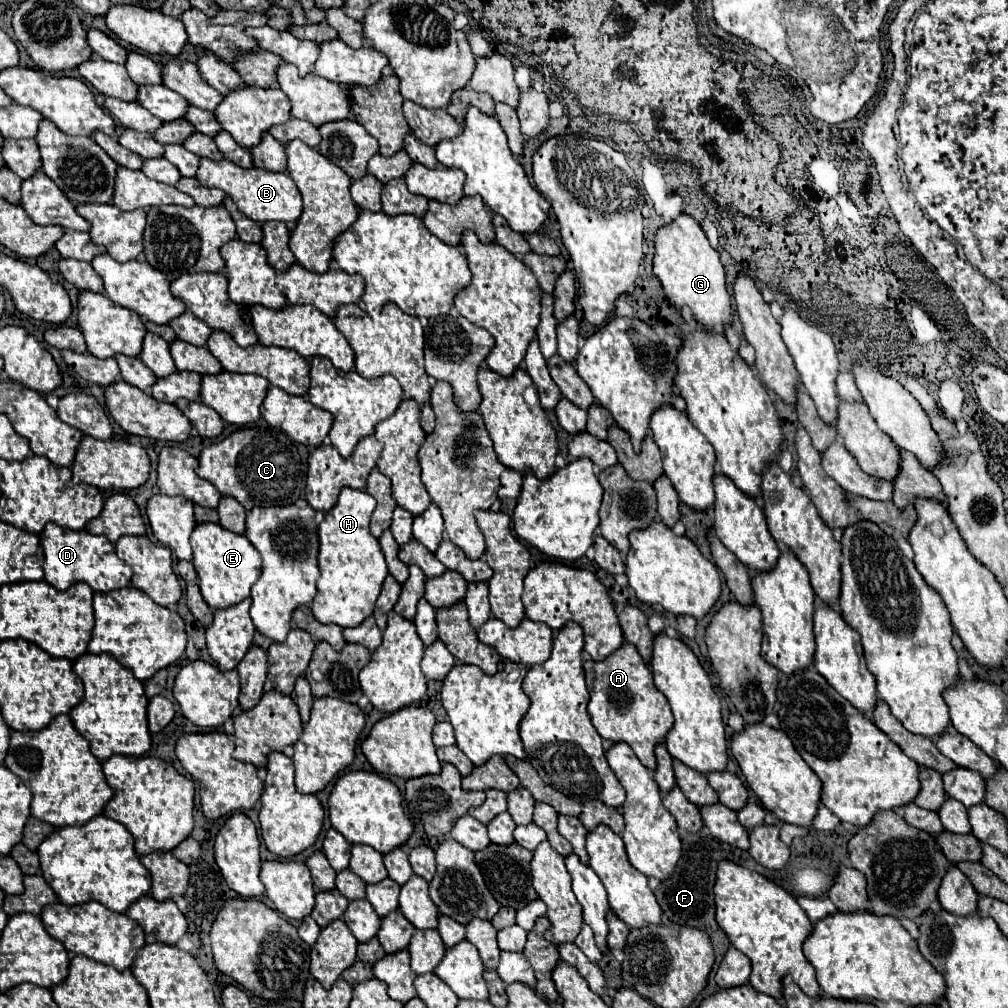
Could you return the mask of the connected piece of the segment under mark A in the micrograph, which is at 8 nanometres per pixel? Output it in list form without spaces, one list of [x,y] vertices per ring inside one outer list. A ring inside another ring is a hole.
[[[626,642],[622,644],[622,648],[618,648],[612,656],[608,656],[602,662],[592,660],[584,662],[584,674],[590,692],[588,712],[598,734],[614,744],[626,742],[634,750],[638,760],[648,770],[654,772],[656,770],[654,748],[666,740],[666,734],[670,732],[674,718],[668,700],[654,686],[652,672],[644,664],[638,650]]]

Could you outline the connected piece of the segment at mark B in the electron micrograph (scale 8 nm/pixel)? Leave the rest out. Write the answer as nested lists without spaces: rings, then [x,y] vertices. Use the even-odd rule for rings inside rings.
[[[200,160],[198,168],[198,182],[202,182],[206,188],[220,188],[224,190],[240,208],[240,212],[256,222],[270,222],[270,220],[280,220],[286,224],[296,224],[302,214],[302,196],[294,180],[286,172],[264,172],[258,168],[240,168],[230,160]]]

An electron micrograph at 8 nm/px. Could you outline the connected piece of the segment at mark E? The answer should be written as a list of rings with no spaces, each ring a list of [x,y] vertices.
[[[198,524],[190,536],[190,542],[194,548],[192,564],[198,572],[200,592],[210,608],[228,608],[250,596],[254,580],[260,576],[262,560],[258,550],[250,544],[246,536],[232,534],[220,524]]]

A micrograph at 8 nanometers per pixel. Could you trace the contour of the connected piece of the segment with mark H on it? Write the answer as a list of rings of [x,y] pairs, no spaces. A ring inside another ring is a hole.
[[[344,488],[338,504],[326,514],[320,524],[320,580],[318,596],[314,598],[312,614],[322,624],[338,624],[340,628],[360,626],[362,620],[372,616],[382,582],[388,568],[378,540],[370,532],[370,516],[376,500],[366,490]]]

